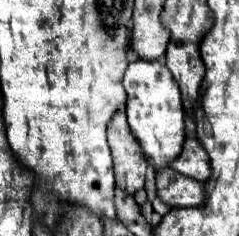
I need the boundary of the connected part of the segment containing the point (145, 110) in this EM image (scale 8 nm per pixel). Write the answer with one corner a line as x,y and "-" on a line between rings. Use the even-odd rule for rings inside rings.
135,60
129,64
123,76
123,88
127,92
127,122
141,146
141,152
155,172
165,170
175,156
181,154
185,142
185,112
181,104
181,92
163,62

